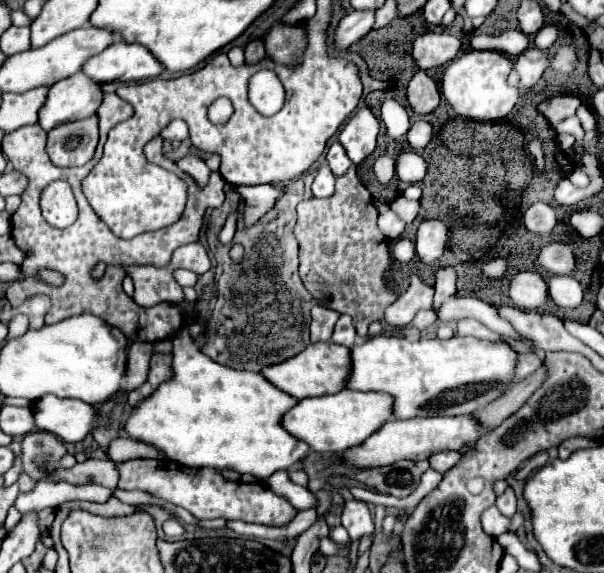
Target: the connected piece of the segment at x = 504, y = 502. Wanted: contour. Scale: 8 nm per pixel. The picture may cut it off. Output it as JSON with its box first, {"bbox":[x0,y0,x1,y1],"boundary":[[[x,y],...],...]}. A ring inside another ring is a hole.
{"bbox":[496,487,516,519],"boundary":[[[508,487],[508,489],[496,499],[496,507],[498,507],[500,513],[502,513],[504,517],[508,517],[508,519],[516,513],[516,497],[514,497],[512,487]]]}

